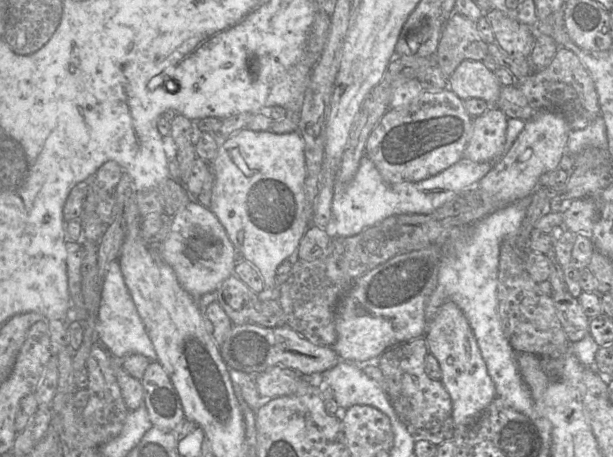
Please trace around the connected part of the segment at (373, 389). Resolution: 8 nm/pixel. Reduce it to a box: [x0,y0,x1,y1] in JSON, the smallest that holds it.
[315,360,398,419]

